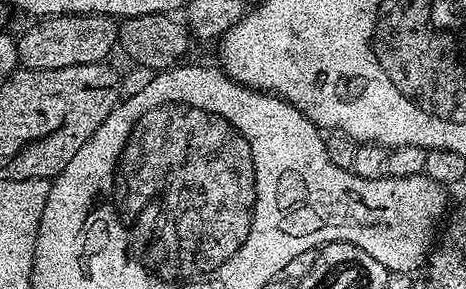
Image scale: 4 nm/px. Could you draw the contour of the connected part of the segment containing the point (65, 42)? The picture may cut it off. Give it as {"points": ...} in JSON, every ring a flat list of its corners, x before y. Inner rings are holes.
{"points":[[53,16,38,21,36,28,31,28,22,37,18,37,19,63,24,69,48,72,61,70,65,66,85,66,102,64,111,51,116,51,119,43,120,21,113,16]]}

